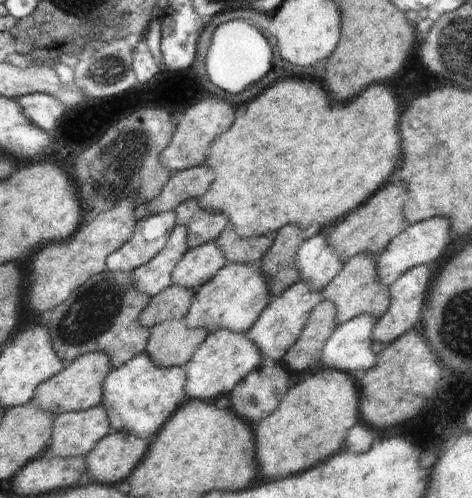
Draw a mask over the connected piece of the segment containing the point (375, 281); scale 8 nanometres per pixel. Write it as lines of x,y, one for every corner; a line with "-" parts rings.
360,253
346,259
339,273
322,288
323,298
337,304
337,324
346,323
360,315
372,315
380,318
386,314
391,304
389,287
379,281
376,256

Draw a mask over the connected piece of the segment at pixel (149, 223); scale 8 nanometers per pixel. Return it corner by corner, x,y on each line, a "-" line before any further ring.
174,211
142,217
135,224
135,234
107,259
107,270
133,271
155,258
170,242
171,232
178,224

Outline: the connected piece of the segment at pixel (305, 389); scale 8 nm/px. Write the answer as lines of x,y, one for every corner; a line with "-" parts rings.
328,367
307,372
305,380
291,386
276,412
256,428
256,454
262,474
268,478
286,478
324,462
342,450
346,430
356,420
358,390
352,376

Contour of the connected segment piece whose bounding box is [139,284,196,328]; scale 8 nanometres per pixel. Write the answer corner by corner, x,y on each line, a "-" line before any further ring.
174,285
154,295
146,310
139,316
139,323
146,328
164,321
184,319
194,302
196,289

